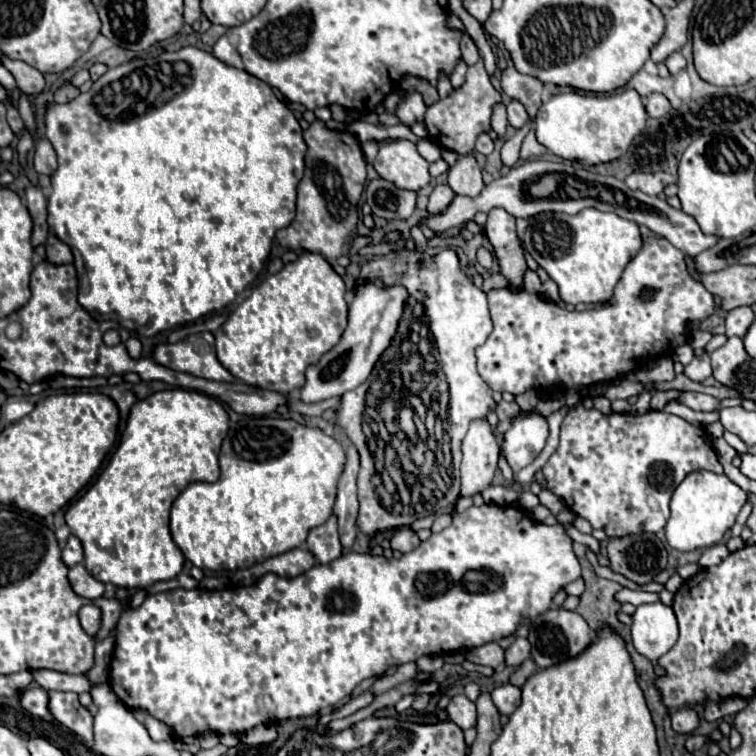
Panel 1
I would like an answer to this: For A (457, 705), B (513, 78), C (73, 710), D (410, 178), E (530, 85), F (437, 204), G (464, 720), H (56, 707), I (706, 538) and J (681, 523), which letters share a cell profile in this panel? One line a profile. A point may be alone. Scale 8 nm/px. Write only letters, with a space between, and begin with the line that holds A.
A G
B E
C H
D
F
I J

